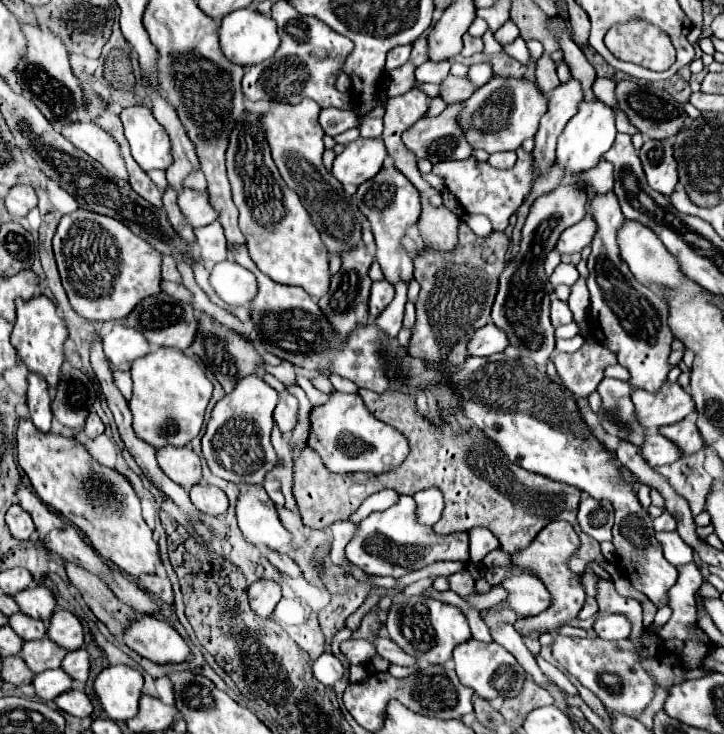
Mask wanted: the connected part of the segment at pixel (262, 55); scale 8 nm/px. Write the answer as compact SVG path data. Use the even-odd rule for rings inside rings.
M247 6L247 8L227 14L219 28L219 40L221 40L223 54L231 62L241 64L241 66L253 66L253 64L267 60L271 54L275 54L275 50L279 48L279 42L281 42L277 28L275 28L275 20L271 20L271 16L261 14L253 6Z

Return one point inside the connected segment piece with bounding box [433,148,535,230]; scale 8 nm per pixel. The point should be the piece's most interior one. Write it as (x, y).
(480, 189)

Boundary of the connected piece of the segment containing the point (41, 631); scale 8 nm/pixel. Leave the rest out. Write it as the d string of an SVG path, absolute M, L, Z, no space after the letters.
M21 612L9 616L9 626L23 640L39 640L39 638L45 638L45 624L41 620L33 620L33 618L29 618L29 616L21 614Z

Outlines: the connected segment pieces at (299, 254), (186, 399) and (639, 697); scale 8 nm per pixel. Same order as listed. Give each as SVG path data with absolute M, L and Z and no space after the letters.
M243 112L237 120L229 136L227 174L233 202L239 208L239 228L245 234L245 246L257 268L279 284L301 286L309 296L321 298L329 288L329 254L299 196L281 180L271 158L261 114Z
M149 344L149 348L147 356L135 360L131 366L133 396L129 400L129 410L133 414L133 430L153 448L185 446L201 432L213 384L205 376L203 363L197 355L171 346L153 348Z
M555 634L553 656L569 674L573 674L585 688L589 688L605 704L607 710L615 714L639 718L639 714L649 706L649 702L655 696L655 688L657 688L655 678L641 666L637 648L635 644L631 644L629 638L603 640L595 634L587 638L567 638Z

